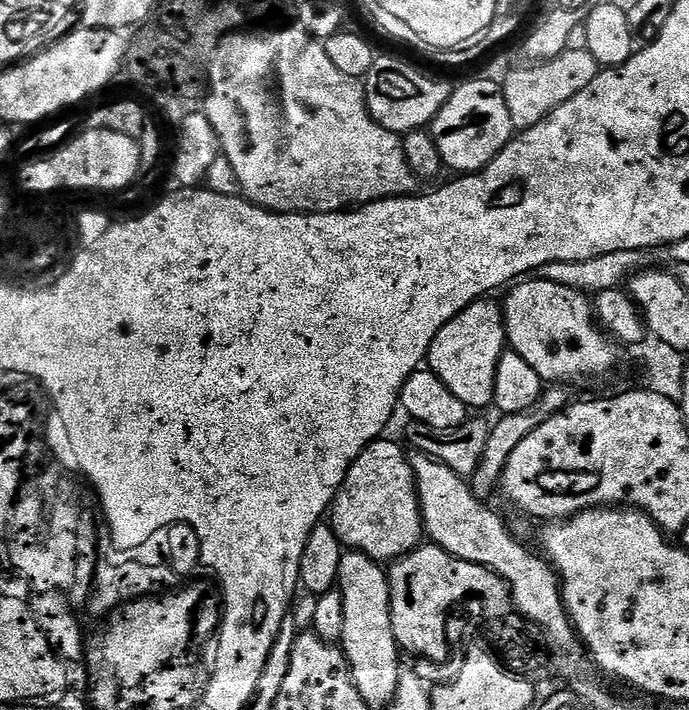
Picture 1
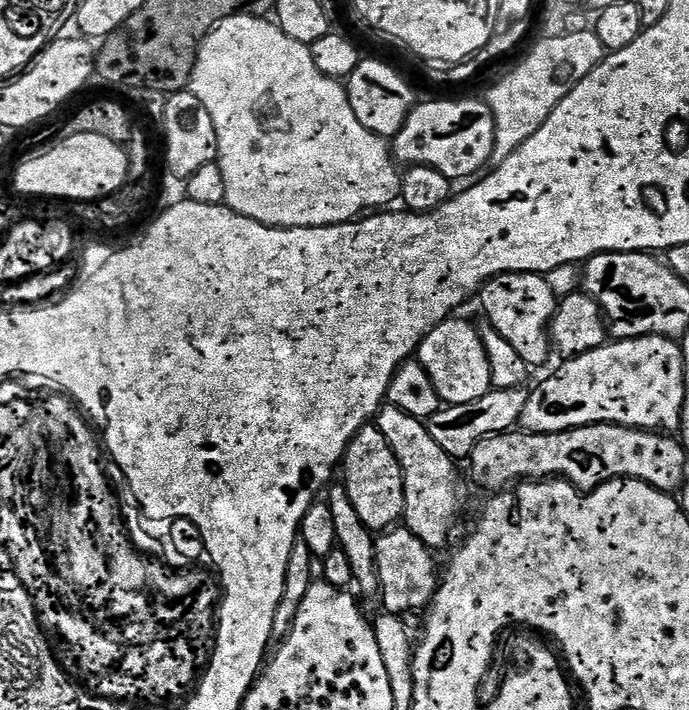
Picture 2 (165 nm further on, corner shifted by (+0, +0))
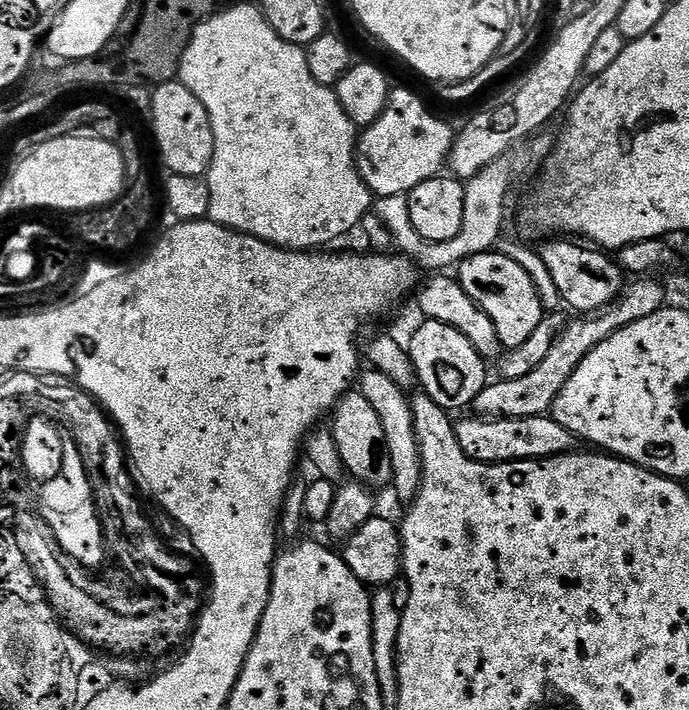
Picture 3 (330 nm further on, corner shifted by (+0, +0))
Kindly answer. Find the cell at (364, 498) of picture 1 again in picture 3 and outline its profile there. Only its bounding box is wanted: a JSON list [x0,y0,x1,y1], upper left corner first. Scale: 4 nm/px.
[330,390,392,489]

